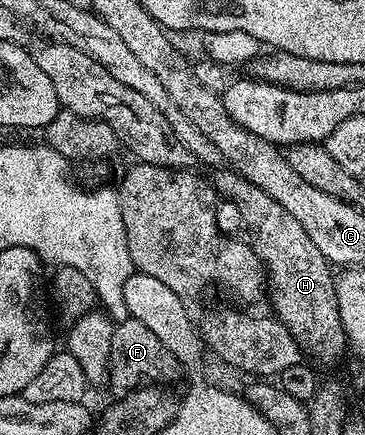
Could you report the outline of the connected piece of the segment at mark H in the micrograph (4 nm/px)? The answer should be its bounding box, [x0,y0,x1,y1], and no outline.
[212,168,348,358]

